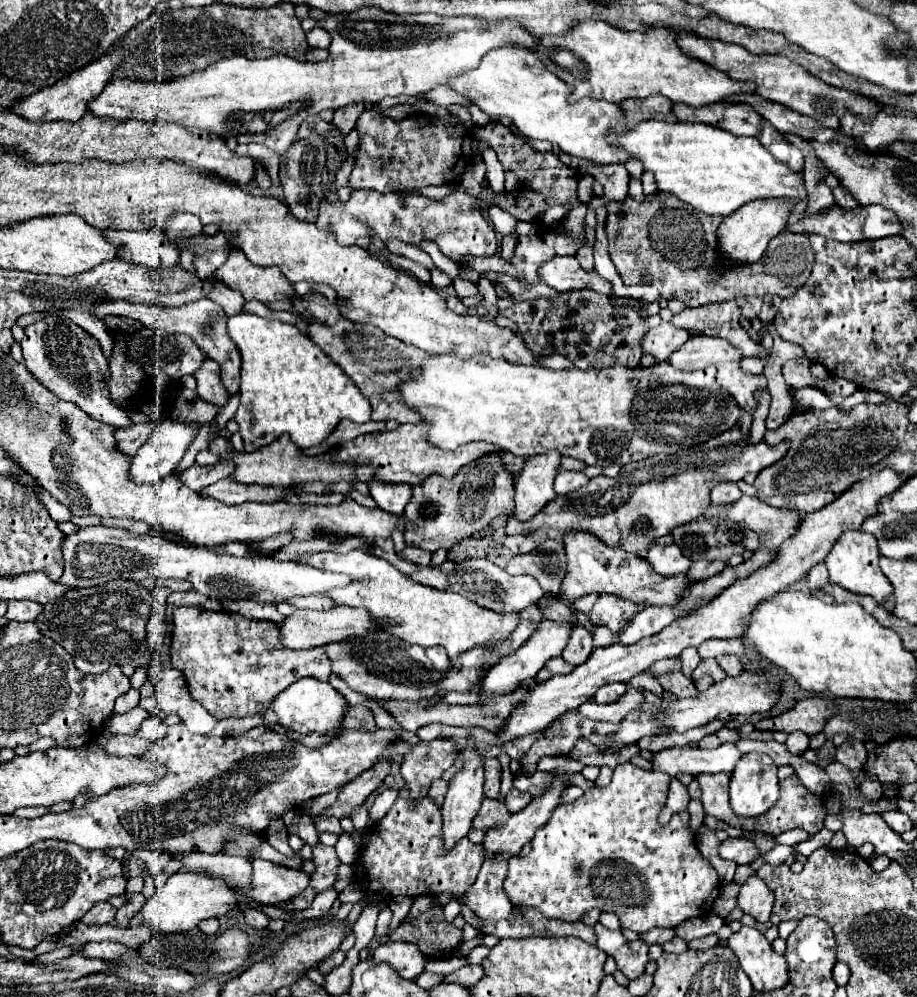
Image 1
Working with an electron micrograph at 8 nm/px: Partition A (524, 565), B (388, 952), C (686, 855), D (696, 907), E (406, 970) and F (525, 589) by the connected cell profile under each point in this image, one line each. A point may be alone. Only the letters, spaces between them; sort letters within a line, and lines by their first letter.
A
B E
C D
F

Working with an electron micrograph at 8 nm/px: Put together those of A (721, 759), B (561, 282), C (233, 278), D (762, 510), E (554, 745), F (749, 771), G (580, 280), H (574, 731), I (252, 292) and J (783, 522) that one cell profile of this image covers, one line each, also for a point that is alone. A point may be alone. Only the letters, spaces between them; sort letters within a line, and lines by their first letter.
A
B G
C I
D J
E H
F

